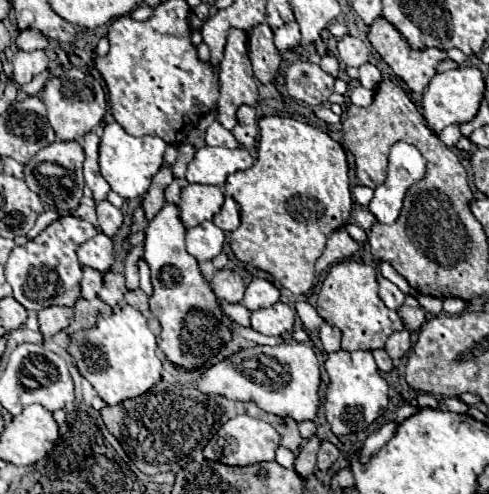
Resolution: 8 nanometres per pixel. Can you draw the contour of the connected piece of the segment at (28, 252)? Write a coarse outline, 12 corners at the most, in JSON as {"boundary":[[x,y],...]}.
{"boundary":[[60,216],[16,246],[6,280],[26,310],[74,308],[76,250],[98,234]]}

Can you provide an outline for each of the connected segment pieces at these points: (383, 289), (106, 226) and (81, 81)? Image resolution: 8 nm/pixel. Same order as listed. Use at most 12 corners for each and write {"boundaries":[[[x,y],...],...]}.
{"boundaries":[[[378,274],[380,298],[390,310],[404,304],[404,294]],[[108,200],[96,204],[98,228],[116,236],[124,216]],[[70,68],[40,98],[62,142],[102,122],[106,96],[92,74]]]}

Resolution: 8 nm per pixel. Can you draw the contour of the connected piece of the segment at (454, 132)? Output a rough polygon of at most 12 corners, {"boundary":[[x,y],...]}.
{"boundary":[[456,124],[446,126],[438,136],[446,146],[462,138]]}

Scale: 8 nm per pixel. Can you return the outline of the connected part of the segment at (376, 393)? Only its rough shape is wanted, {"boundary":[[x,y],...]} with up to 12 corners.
{"boundary":[[338,350],[324,412],[336,436],[366,430],[388,406],[372,352]]}

